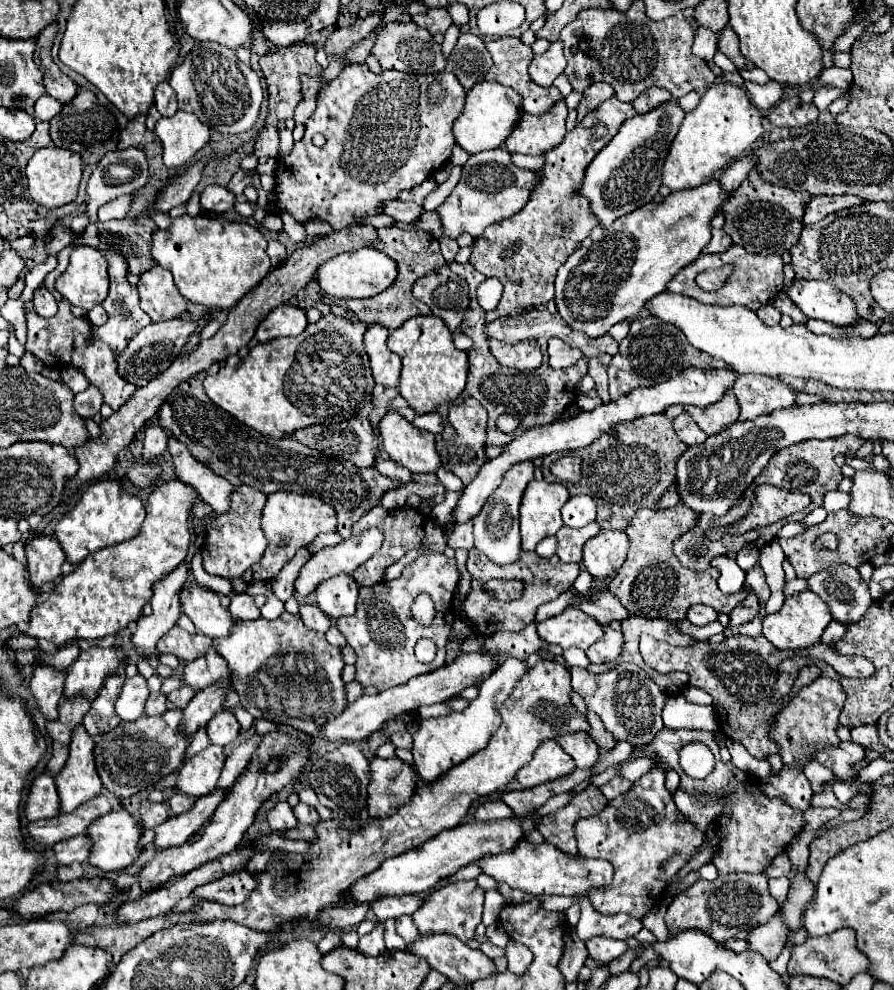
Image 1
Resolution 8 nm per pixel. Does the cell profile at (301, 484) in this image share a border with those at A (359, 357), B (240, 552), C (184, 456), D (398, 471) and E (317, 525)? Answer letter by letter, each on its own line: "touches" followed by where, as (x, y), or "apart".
A: touches (233, 415)
B: touches (252, 487)
C: touches (201, 459)
D: touches (386, 476)
E: touches (311, 495)

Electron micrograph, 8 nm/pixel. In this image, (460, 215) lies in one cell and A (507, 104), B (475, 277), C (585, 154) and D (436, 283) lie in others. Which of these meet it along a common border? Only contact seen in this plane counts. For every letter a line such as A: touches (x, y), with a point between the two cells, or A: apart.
A: touches (486, 150)
B: apart
C: touches (516, 212)
D: apart

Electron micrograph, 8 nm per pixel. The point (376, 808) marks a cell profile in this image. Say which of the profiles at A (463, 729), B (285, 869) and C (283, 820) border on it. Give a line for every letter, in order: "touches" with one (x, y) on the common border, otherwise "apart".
A: touches (417, 772)
B: touches (399, 809)
C: apart

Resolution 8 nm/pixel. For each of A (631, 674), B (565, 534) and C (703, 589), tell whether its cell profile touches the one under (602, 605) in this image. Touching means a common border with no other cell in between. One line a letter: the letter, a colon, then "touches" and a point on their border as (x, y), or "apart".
A: apart
B: apart
C: touches (618, 600)

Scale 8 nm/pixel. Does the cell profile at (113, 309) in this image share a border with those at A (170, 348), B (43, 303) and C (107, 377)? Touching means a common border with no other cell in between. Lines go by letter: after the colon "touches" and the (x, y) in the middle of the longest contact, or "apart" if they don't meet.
A: touches (132, 336)
B: apart
C: touches (101, 341)

